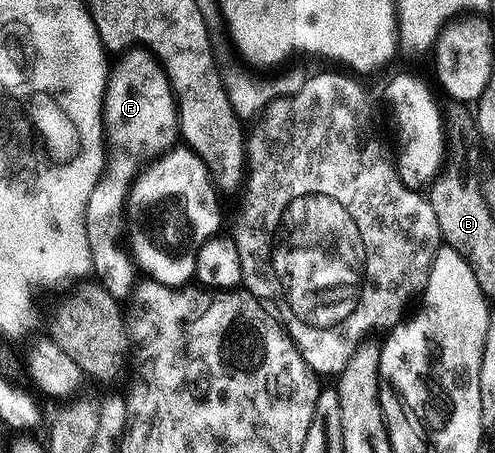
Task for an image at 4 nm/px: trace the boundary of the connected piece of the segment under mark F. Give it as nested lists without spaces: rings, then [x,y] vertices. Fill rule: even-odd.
[[[133,48],[123,53],[120,63],[115,63],[108,75],[108,87],[104,93],[104,133],[107,141],[107,166],[94,192],[90,194],[90,204],[86,206],[86,240],[90,240],[90,256],[92,257],[92,274],[95,281],[110,292],[118,300],[124,300],[135,291],[138,285],[138,265],[131,249],[124,246],[124,205],[129,205],[134,183],[141,170],[173,149],[178,142],[176,125],[176,98],[168,85],[168,78],[161,69],[160,63],[152,54],[143,48]]]

